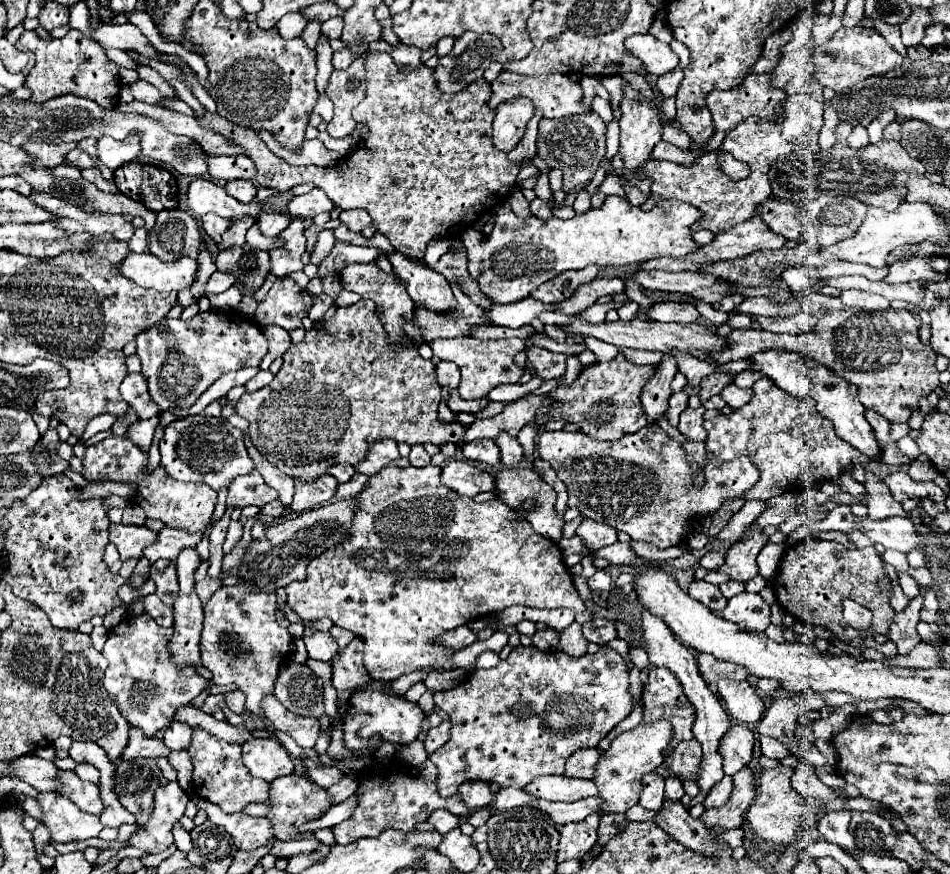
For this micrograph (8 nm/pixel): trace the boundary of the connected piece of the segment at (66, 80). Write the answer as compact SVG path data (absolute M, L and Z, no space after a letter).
M70 29L62 39L52 41L40 39L36 31L24 31L20 41L24 41L24 47L36 55L36 65L26 77L26 87L32 89L32 101L42 103L52 97L72 93L76 97L96 101L102 109L114 109L118 105L120 67L106 57L104 49L96 45L96 41L84 37L78 29Z

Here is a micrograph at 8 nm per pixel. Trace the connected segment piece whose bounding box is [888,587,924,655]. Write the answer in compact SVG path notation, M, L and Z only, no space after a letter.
M920 587L920 595L914 597L908 607L902 613L894 615L894 623L890 625L890 641L896 643L898 653L906 655L920 643L920 635L916 631L916 625L920 621L920 609L922 609L922 599L924 599L924 587Z

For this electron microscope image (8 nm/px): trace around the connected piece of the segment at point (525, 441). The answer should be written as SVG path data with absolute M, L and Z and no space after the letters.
M532 421L526 429L522 429L520 435L518 435L518 441L520 441L522 449L524 449L524 459L526 459L528 463L534 459L534 439L536 439L536 435L538 435L538 429L534 429L532 425L534 425L534 421Z

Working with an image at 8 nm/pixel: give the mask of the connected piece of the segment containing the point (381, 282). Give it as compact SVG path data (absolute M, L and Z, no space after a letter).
M352 263L340 271L340 283L346 291L354 291L362 299L372 299L376 303L384 331L388 335L388 343L394 349L398 349L398 345L402 345L404 339L408 337L404 333L404 317L412 317L412 313L416 311L414 301L408 297L406 289L404 289L404 281L400 281L400 277L396 277L396 275L384 273L376 263Z

